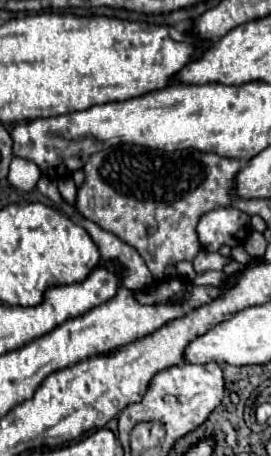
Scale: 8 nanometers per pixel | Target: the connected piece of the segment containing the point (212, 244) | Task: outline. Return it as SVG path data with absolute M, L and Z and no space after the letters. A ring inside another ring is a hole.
M227 206L227 208L215 208L201 216L197 224L197 236L203 250L217 252L223 244L227 246L239 246L247 238L251 230L249 214Z

